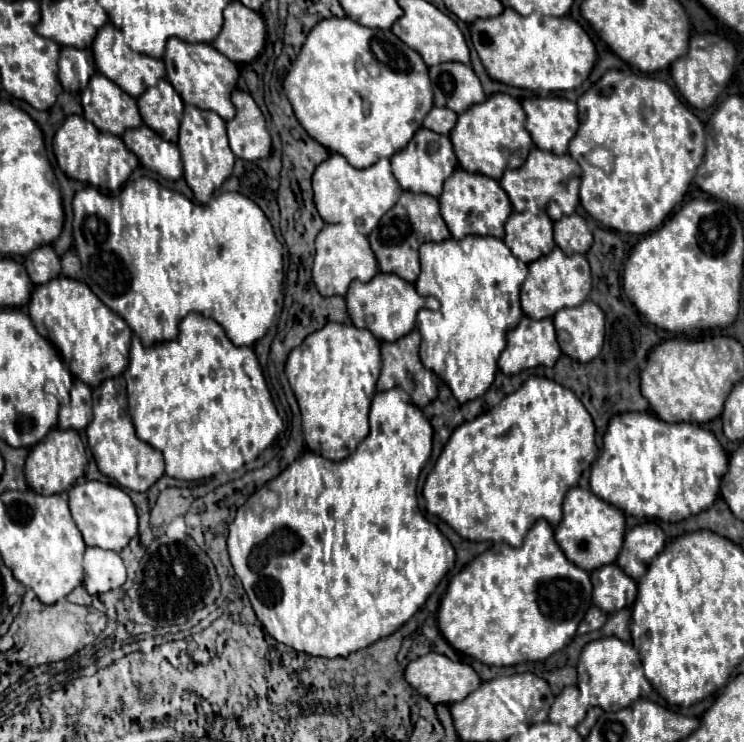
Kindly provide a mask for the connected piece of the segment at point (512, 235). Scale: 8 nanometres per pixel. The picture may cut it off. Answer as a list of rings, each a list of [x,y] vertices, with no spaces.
[[[513,212],[505,224],[503,242],[509,250],[525,264],[535,262],[543,254],[549,254],[555,248],[553,242],[553,222],[547,214],[519,214]]]

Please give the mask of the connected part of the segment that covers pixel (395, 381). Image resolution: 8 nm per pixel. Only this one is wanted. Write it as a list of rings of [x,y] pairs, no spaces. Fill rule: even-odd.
[[[413,330],[411,334],[403,336],[397,342],[381,344],[381,376],[377,382],[377,390],[383,392],[391,388],[401,388],[403,392],[409,394],[411,404],[415,404],[417,408],[423,408],[437,398],[437,380],[435,380],[435,374],[427,370],[419,360],[419,342],[421,342],[421,336],[417,330]]]

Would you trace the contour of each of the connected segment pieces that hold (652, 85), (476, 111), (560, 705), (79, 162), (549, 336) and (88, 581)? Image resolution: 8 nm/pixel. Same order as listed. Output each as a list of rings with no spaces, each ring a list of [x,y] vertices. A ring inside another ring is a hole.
[[[609,70],[597,84],[593,84],[579,100],[579,130],[569,142],[569,154],[583,168],[581,176],[581,204],[589,216],[609,230],[625,234],[647,234],[663,224],[663,220],[675,210],[689,190],[697,166],[705,154],[705,130],[699,118],[675,96],[667,82],[641,76],[625,74],[621,70]],[[597,146],[613,152],[615,168],[611,174],[603,170],[585,170],[585,154]]]
[[[493,94],[485,102],[475,104],[459,114],[459,120],[451,132],[459,166],[471,174],[483,174],[493,180],[501,180],[505,170],[523,166],[533,144],[525,130],[525,120],[527,116],[521,104],[507,94]]]
[[[569,686],[567,690],[563,690],[553,706],[551,706],[551,712],[549,712],[549,720],[553,724],[561,724],[561,726],[577,726],[585,714],[587,714],[587,700],[579,694],[579,688],[577,686]]]
[[[69,116],[63,126],[57,130],[53,138],[53,152],[57,156],[59,168],[73,180],[87,182],[93,188],[117,192],[125,186],[129,174],[139,166],[139,160],[135,154],[127,150],[123,140],[113,134],[99,132],[91,122],[87,122],[83,116]]]
[[[523,316],[517,328],[507,334],[507,348],[499,356],[503,374],[519,374],[537,366],[553,366],[561,356],[551,318],[531,320]]]
[[[87,548],[83,558],[83,584],[89,594],[103,594],[125,584],[123,560],[113,550]]]

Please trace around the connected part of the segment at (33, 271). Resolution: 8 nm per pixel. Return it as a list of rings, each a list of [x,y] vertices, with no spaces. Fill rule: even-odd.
[[[41,246],[39,250],[33,250],[25,256],[25,268],[33,284],[47,284],[49,280],[57,278],[61,274],[61,262],[59,256],[51,246]]]

